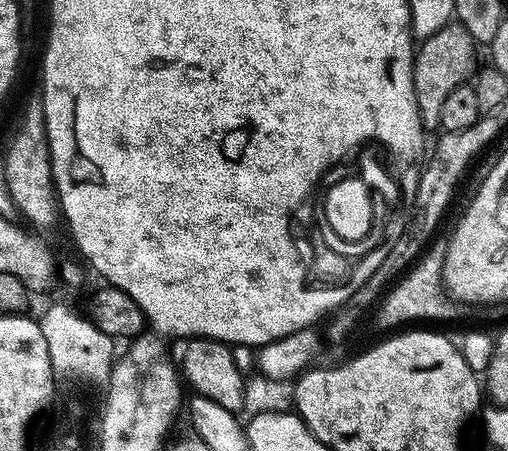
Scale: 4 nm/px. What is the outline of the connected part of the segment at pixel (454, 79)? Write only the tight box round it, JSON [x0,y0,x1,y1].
[414,22,478,126]

